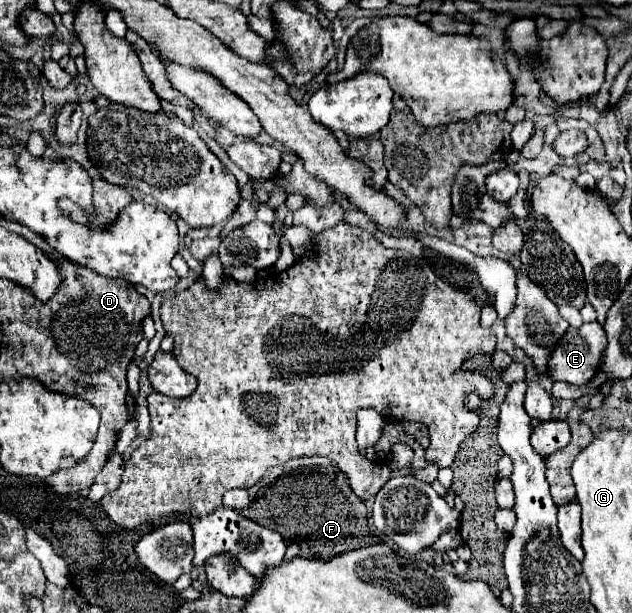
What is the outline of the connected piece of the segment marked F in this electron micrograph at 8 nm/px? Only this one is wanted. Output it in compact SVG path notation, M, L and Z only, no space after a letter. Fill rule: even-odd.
M300 457L286 465L276 465L248 493L252 503L240 513L280 533L286 545L296 543L300 557L328 561L346 551L380 543L368 525L364 501L354 495L346 475L324 457Z

